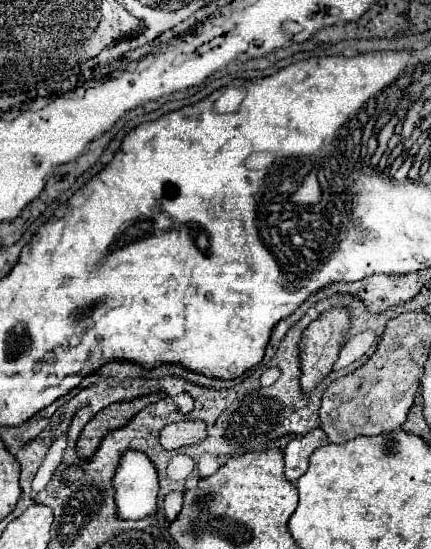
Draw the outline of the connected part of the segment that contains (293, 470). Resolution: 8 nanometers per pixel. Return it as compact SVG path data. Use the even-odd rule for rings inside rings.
M316 428L312 432L308 432L306 436L300 436L300 438L294 438L286 450L284 450L284 460L286 460L286 468L284 468L284 476L290 480L290 482L296 482L306 470L308 470L308 458L310 454L320 448L320 446L326 446L328 444L328 438L326 434Z

